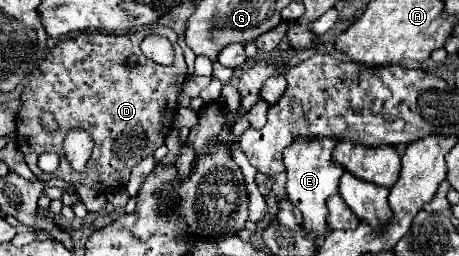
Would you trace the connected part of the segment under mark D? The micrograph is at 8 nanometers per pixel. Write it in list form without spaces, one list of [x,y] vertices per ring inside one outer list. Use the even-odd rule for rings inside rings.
[[[150,26],[144,30],[136,30],[124,36],[112,36],[112,34],[88,34],[82,32],[76,38],[68,38],[62,40],[58,44],[54,44],[50,48],[50,54],[46,56],[46,66],[40,70],[40,78],[36,80],[36,76],[30,76],[30,82],[26,84],[22,98],[24,98],[24,106],[20,110],[20,114],[16,116],[16,144],[24,154],[24,160],[28,164],[28,168],[40,178],[44,176],[38,168],[38,156],[42,152],[56,152],[60,156],[60,166],[58,172],[52,174],[56,178],[62,178],[70,184],[84,184],[88,188],[94,188],[98,192],[104,192],[106,188],[112,186],[126,186],[128,178],[130,178],[130,170],[146,156],[152,156],[154,150],[158,146],[164,144],[170,128],[172,128],[172,112],[176,112],[176,96],[182,90],[182,84],[186,82],[186,62],[184,62],[184,54],[182,48],[176,42],[176,32],[166,28],[166,26]],[[148,34],[162,34],[166,38],[170,38],[170,42],[174,44],[174,54],[176,60],[172,66],[160,66],[154,60],[148,60],[142,50],[140,50],[140,42],[148,36]],[[134,54],[138,56],[138,66],[134,70],[130,70],[126,66],[126,58]],[[42,112],[50,112],[54,114],[56,122],[58,122],[58,130],[56,132],[48,132],[42,124],[40,124],[40,116]],[[70,128],[84,128],[92,134],[94,138],[94,150],[92,156],[86,164],[84,172],[76,172],[72,170],[72,166],[68,164],[68,160],[64,158],[62,152],[62,140],[66,136],[66,132]]]

